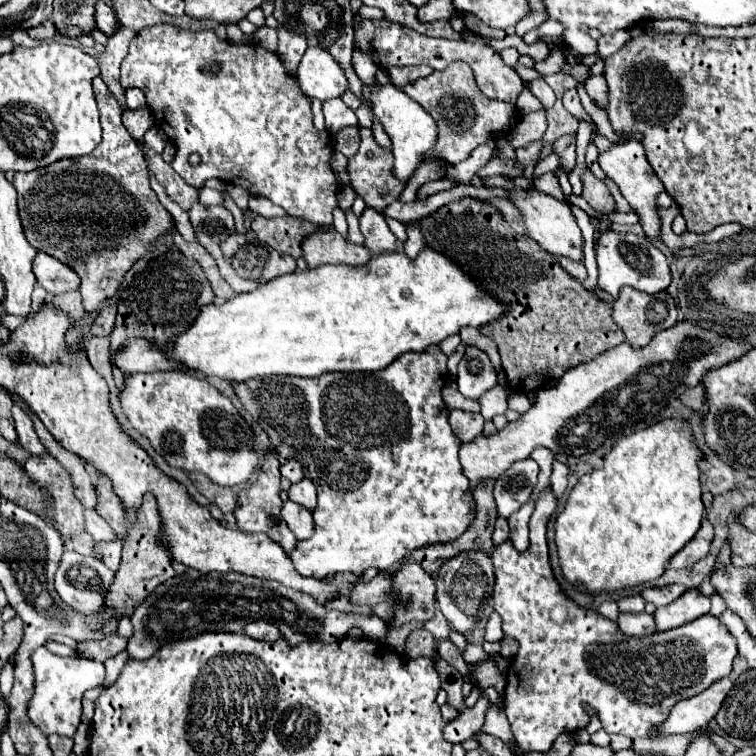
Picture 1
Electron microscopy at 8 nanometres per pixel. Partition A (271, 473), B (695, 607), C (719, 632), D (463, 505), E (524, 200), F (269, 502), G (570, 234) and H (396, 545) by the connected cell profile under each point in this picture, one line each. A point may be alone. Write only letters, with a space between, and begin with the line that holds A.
A F
B
C
D H
E G

